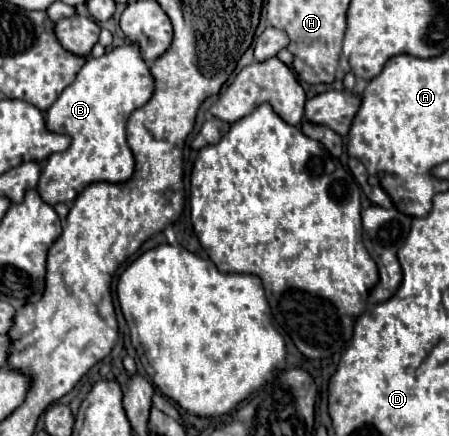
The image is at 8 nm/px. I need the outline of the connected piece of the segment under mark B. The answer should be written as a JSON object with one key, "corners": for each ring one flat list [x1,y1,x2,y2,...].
{"corners":[[121,45,121,47,105,53,99,59,89,57,87,63,77,73,75,81,69,87,65,87,65,91,59,95,59,99,49,107,49,121,45,121,47,129,51,133,61,133,61,135,71,137,71,145,67,151,55,153,45,161,45,167,41,171,39,185,37,185,37,191,43,197,43,201,47,201,49,205,57,205,57,203,71,205,75,201,75,197,91,183,99,183,99,181,125,183,125,181,129,181,135,171,135,159,133,159,133,153,125,139,125,123,127,123,127,117,137,107,145,105,151,95,153,95,153,77,149,73,147,63,141,59,137,45]]}

